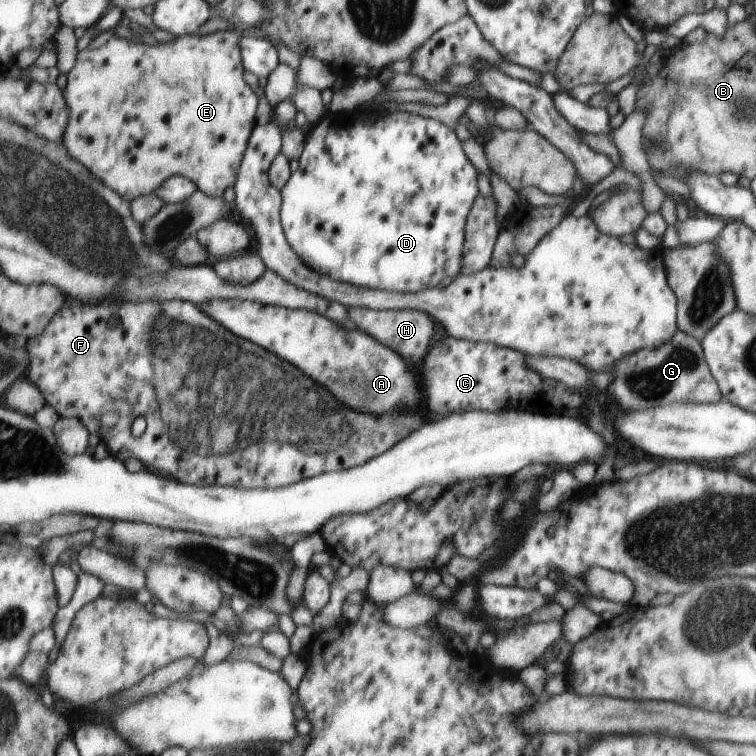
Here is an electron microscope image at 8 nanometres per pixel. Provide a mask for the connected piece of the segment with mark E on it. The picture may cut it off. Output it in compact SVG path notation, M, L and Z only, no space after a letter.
M113 30L104 31L97 34L90 45L80 51L76 57L77 64L68 75L68 83L64 88L64 96L67 96L68 104L72 109L71 123L68 126L64 143L67 145L71 155L87 165L89 169L100 180L104 181L114 192L119 192L120 196L128 197L129 201L134 201L144 195L156 195L160 186L168 182L173 176L186 176L194 180L200 189L214 198L223 198L228 188L235 188L238 182L240 171L243 167L243 160L248 150L250 138L256 128L256 118L258 118L258 106L260 106L260 96L254 92L254 88L246 80L246 67L240 42L244 34L237 30L216 32L216 34L189 34L188 36L177 37L166 44L150 46L140 44L132 39L120 38Z

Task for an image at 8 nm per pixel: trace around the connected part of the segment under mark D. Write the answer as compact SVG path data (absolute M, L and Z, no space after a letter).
M354 108L349 112L324 114L309 131L309 135L305 136L302 147L298 170L291 173L281 190L280 218L286 240L308 268L322 272L324 276L332 277L332 280L344 281L360 288L404 294L418 294L436 288L443 278L450 276L455 279L460 275L462 248L466 240L466 216L475 206L478 182L476 170L462 152L462 144L451 126L445 125L443 121L406 112L362 112Z

